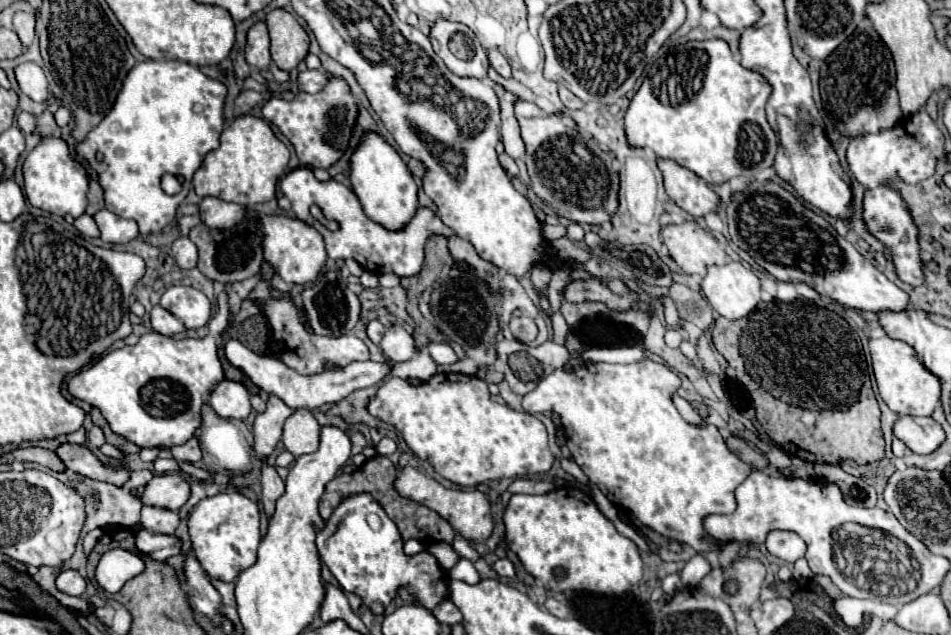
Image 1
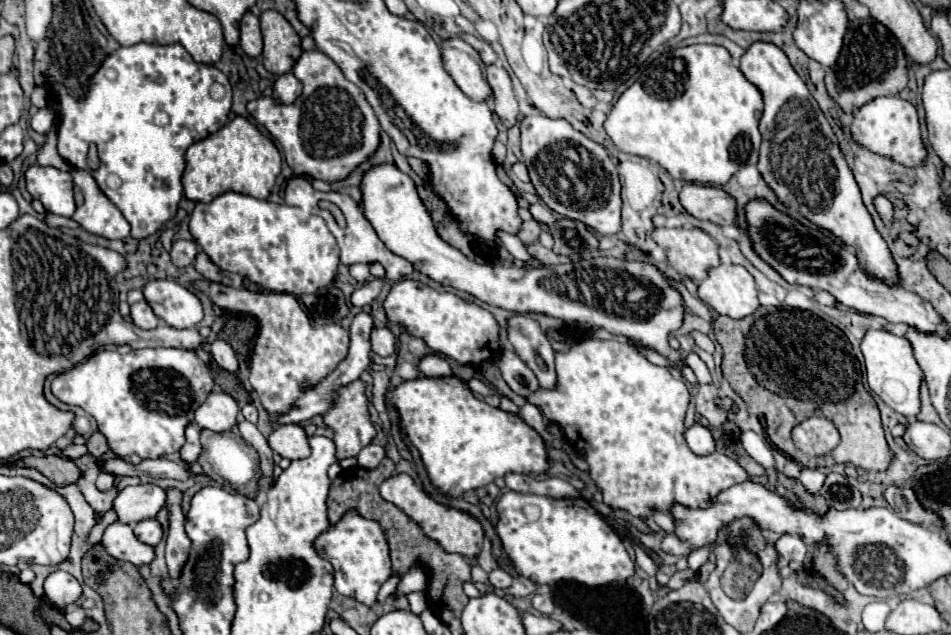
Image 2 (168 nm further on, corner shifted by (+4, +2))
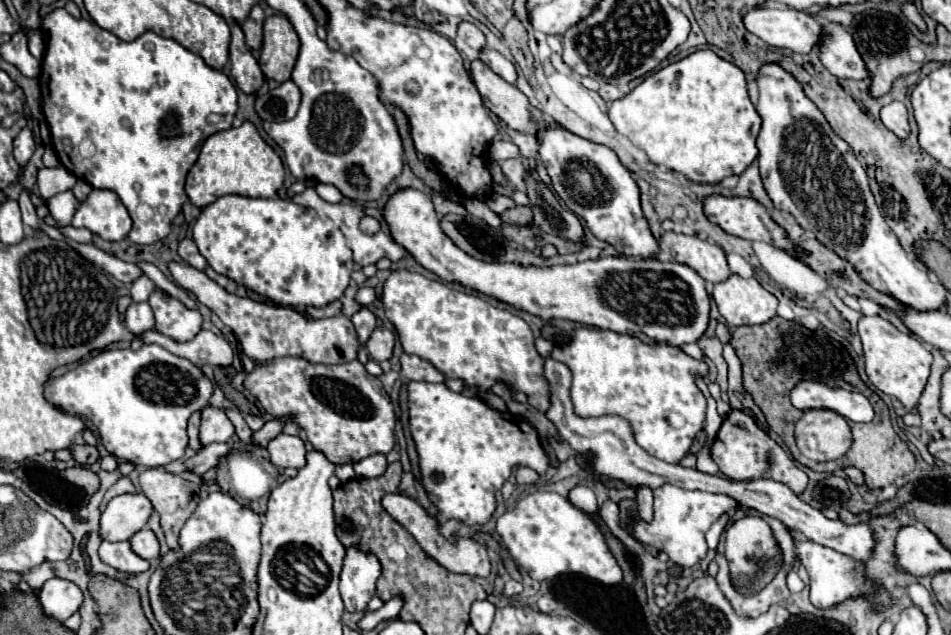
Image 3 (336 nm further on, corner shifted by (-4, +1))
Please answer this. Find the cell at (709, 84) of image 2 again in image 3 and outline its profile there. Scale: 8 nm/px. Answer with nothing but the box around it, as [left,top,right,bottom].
[610,49,760,183]

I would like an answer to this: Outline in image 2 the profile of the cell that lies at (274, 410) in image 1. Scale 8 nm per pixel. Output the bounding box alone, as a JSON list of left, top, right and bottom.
[196,280,350,426]

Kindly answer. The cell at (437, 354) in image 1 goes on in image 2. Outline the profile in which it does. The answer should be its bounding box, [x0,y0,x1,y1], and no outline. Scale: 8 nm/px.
[418,354,452,376]

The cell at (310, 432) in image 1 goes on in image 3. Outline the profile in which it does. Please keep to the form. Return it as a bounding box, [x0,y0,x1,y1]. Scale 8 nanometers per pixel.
[268,433,306,467]

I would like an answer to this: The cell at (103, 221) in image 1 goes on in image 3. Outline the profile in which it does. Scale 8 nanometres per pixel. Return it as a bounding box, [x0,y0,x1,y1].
[72,191,132,241]

